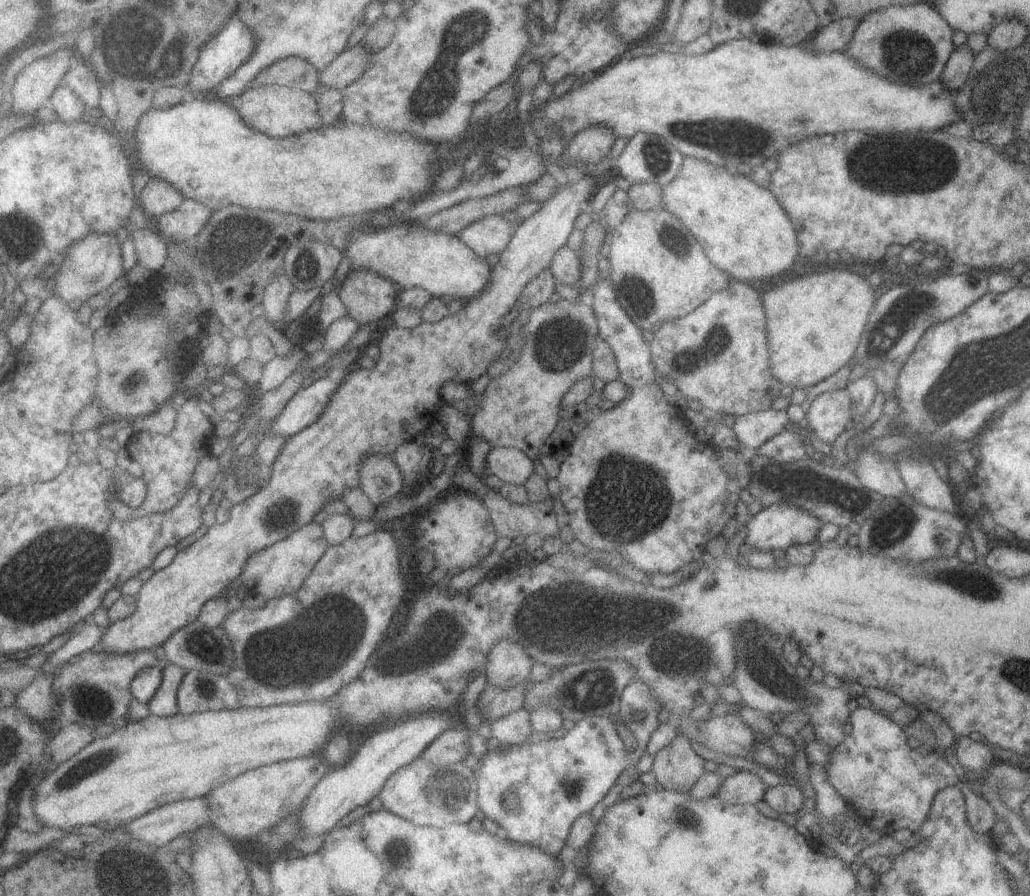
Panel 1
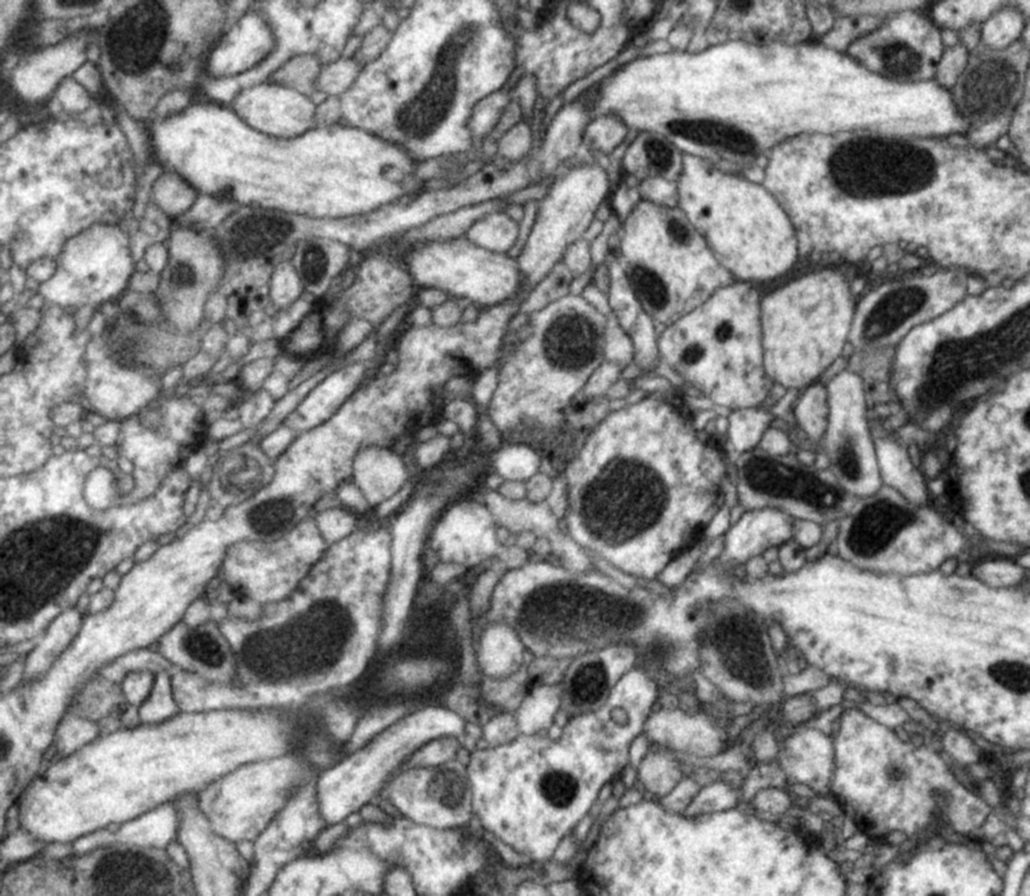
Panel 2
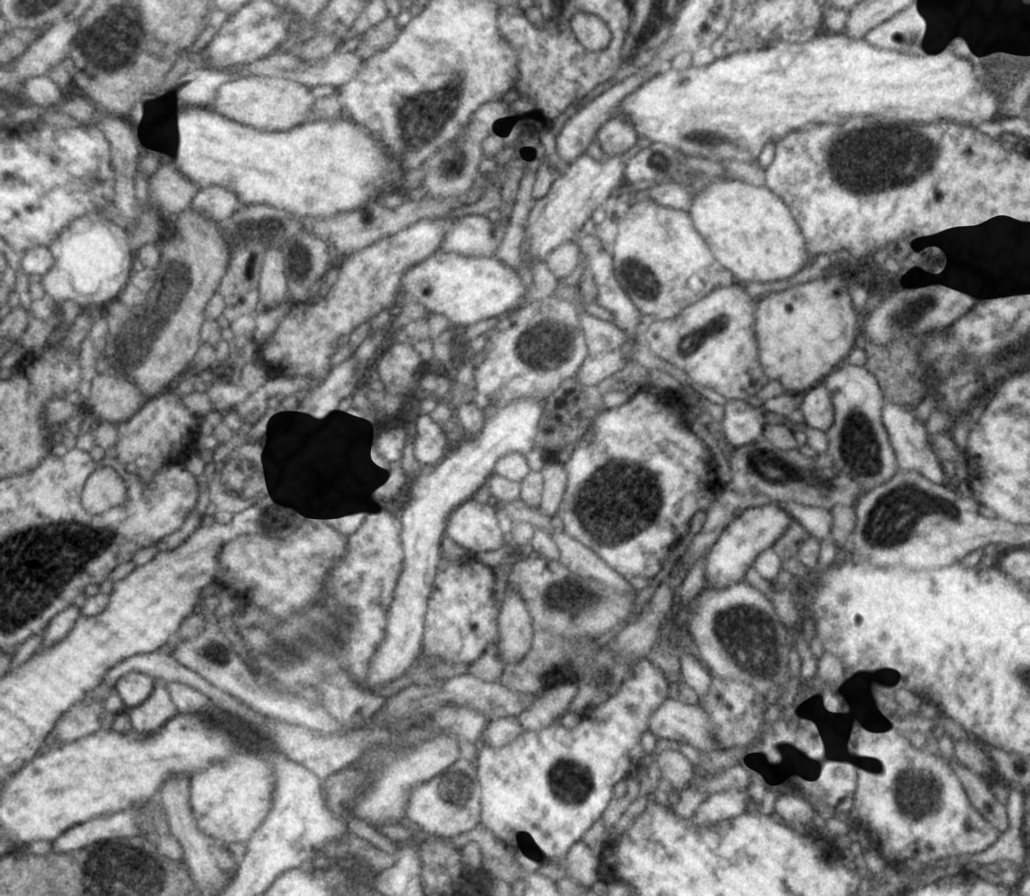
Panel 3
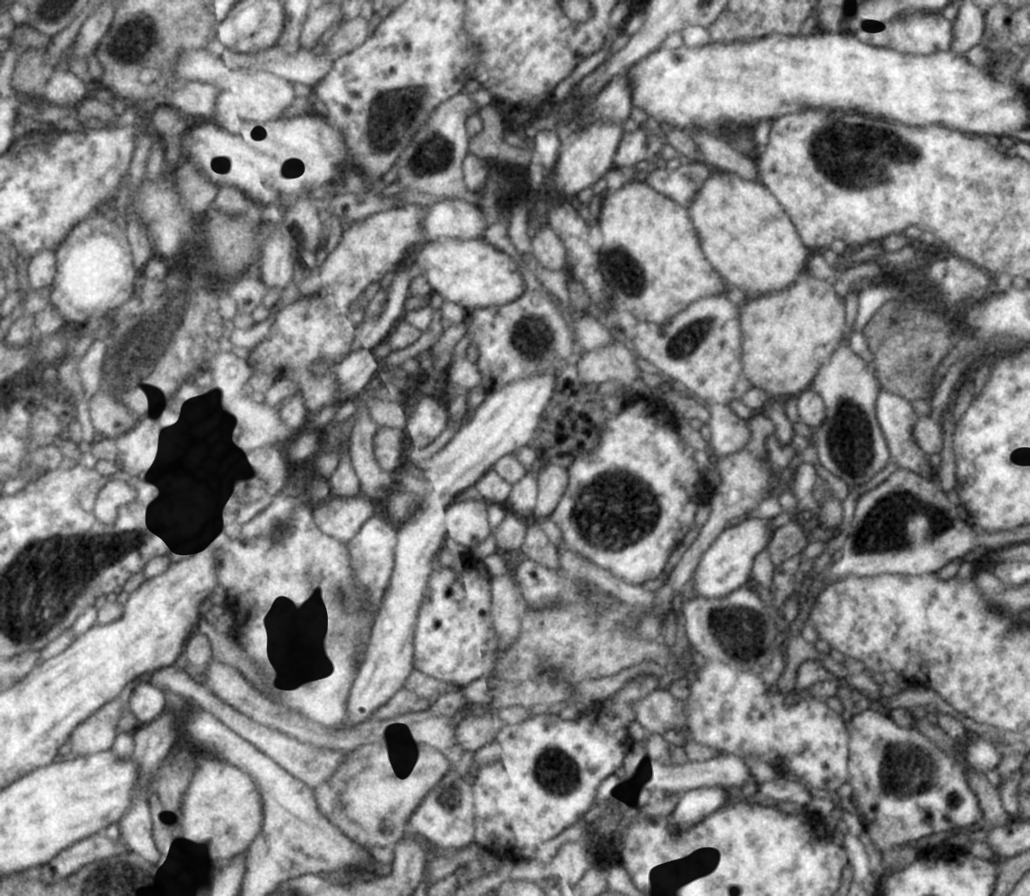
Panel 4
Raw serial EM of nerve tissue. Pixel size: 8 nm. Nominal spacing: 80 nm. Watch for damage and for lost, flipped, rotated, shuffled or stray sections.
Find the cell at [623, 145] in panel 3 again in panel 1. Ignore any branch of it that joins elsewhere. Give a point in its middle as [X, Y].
[594, 144]

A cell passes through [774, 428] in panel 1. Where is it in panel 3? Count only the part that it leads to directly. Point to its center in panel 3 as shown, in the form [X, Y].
[743, 424]

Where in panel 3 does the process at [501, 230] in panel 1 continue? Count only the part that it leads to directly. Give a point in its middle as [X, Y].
[474, 236]

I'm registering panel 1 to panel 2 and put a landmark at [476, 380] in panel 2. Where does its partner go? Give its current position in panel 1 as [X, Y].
[461, 382]

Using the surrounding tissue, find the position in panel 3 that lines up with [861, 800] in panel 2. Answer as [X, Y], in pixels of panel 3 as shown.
[877, 816]

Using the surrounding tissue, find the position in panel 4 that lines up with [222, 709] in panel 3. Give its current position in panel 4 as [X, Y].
[226, 722]

